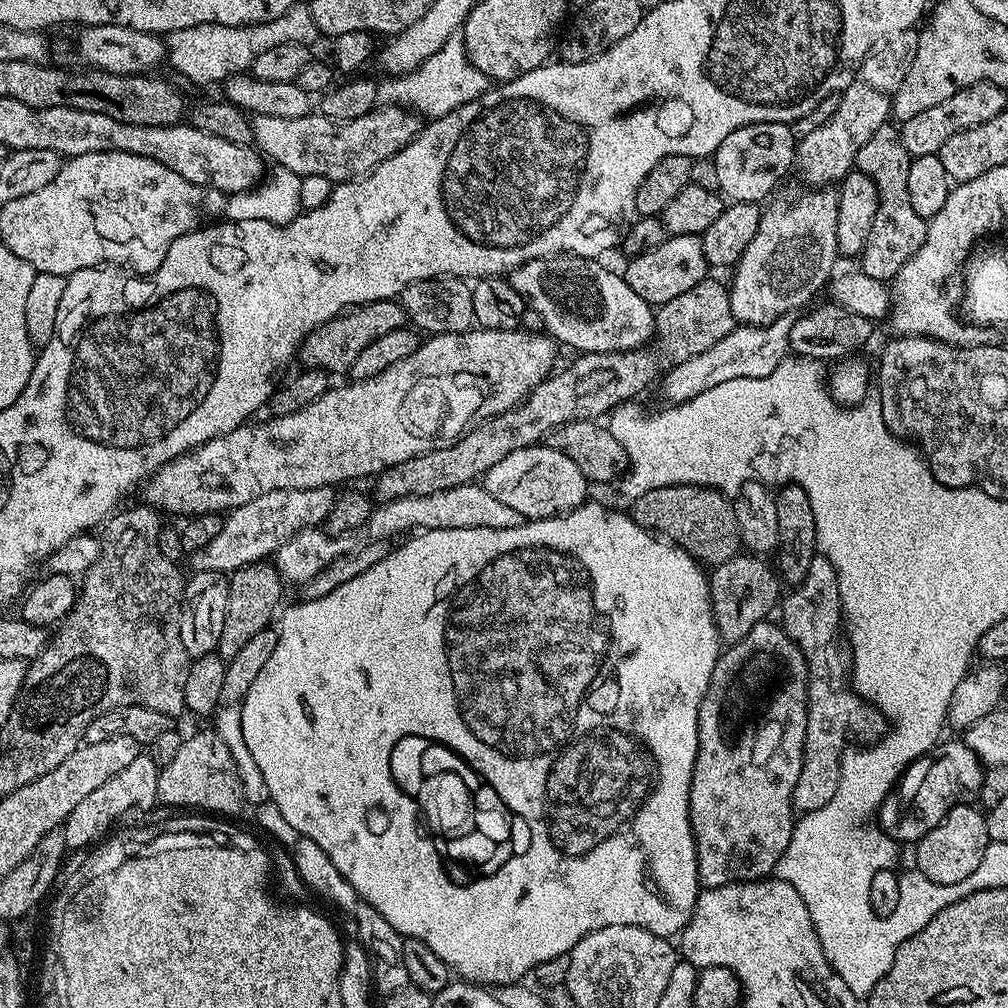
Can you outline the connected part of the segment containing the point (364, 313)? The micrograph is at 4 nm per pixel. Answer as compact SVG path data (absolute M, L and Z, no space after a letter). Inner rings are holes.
M395 299L362 304L358 308L349 309L341 316L336 316L306 336L300 346L298 358L307 368L322 369L329 374L346 374L351 371L358 354L362 354L362 350L366 350L370 342L378 342L382 334L390 334L390 330L403 328L408 323L404 308Z

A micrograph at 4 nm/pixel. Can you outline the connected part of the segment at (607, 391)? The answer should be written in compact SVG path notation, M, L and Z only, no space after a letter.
M706 278L698 282L698 286L690 286L686 294L678 294L678 298L670 298L670 302L655 309L654 339L650 346L634 348L630 352L585 352L577 355L569 368L561 372L560 369L553 371L521 404L474 426L474 430L458 438L458 442L442 450L418 454L379 473L375 499L383 502L407 496L438 494L438 490L450 490L454 486L479 481L490 470L490 466L502 462L506 454L533 448L551 437L555 428L579 420L599 421L619 404L635 401L636 395L656 375L657 379L669 368L710 350L714 342L722 342L722 338L726 338L726 334L737 327L730 310L729 289L712 279Z

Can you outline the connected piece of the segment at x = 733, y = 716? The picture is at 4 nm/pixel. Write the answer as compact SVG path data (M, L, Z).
M771 619L761 620L736 644L727 645L716 659L714 674L710 674L710 682L706 694L698 710L698 754L694 762L694 774L690 782L690 826L692 837L696 843L696 865L700 875L700 883L704 888L717 888L743 882L759 880L767 877L775 869L782 858L786 846L790 846L794 809L792 795L794 786L798 786L798 774L802 774L804 761L804 743L806 742L806 726L808 725L808 663L796 643L784 632L779 623Z

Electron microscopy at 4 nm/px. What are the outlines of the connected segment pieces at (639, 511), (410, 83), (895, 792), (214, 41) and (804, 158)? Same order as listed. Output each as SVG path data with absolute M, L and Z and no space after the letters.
M701 484L658 486L635 497L631 504L630 515L639 528L646 528L657 537L686 550L701 566L730 562L730 558L741 551L733 501L717 488L707 488Z
M459 35L450 37L442 48L426 58L426 62L422 62L415 72L396 74L384 79L388 80L379 81L378 96L385 105L407 108L424 118L448 116L457 112L462 106L476 100L476 84L489 83L488 76L470 62L468 51L465 50L463 39Z
M963 739L947 740L937 744L926 755L919 756L882 802L878 823L893 840L920 840L927 832L934 830L942 818L946 818L951 808L971 801L979 793L985 765L980 763L974 750L970 750Z
M298 2L290 10L286 10L286 14L265 24L250 24L242 28L203 24L169 32L166 36L166 60L168 64L172 63L180 75L186 76L196 84L204 84L207 80L223 82L229 76L251 69L255 59L270 47L282 46L283 43L312 46L315 40L318 40L318 33L308 4Z
M853 79L852 83L839 93L838 110L834 110L834 114L830 114L830 118L822 122L818 130L799 137L794 161L795 171L800 171L801 178L808 186L828 186L843 180L848 172L853 171L856 155L866 144L866 138L870 138L874 130L889 123L891 116L892 102L889 93L874 90L874 86L862 79Z

